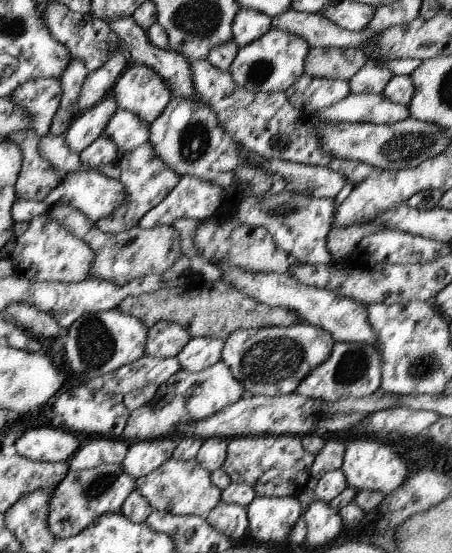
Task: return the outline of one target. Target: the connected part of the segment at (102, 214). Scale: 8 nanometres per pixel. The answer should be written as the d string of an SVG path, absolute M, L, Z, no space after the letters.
M82 168L77 172L62 174L61 182L50 190L42 201L49 209L57 206L70 206L81 212L87 220L95 223L99 218L109 218L111 212L115 210L115 206L123 204L123 198L125 198L125 192L118 180L103 176L96 169Z

